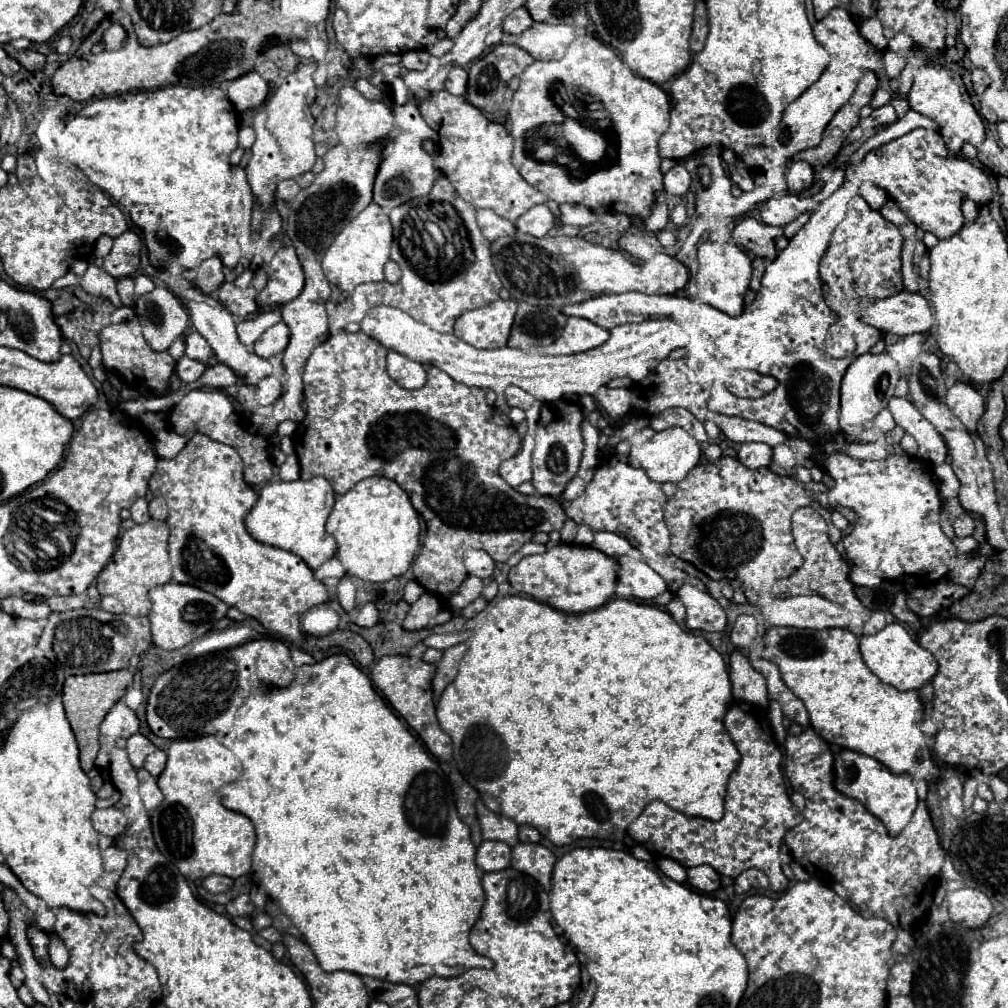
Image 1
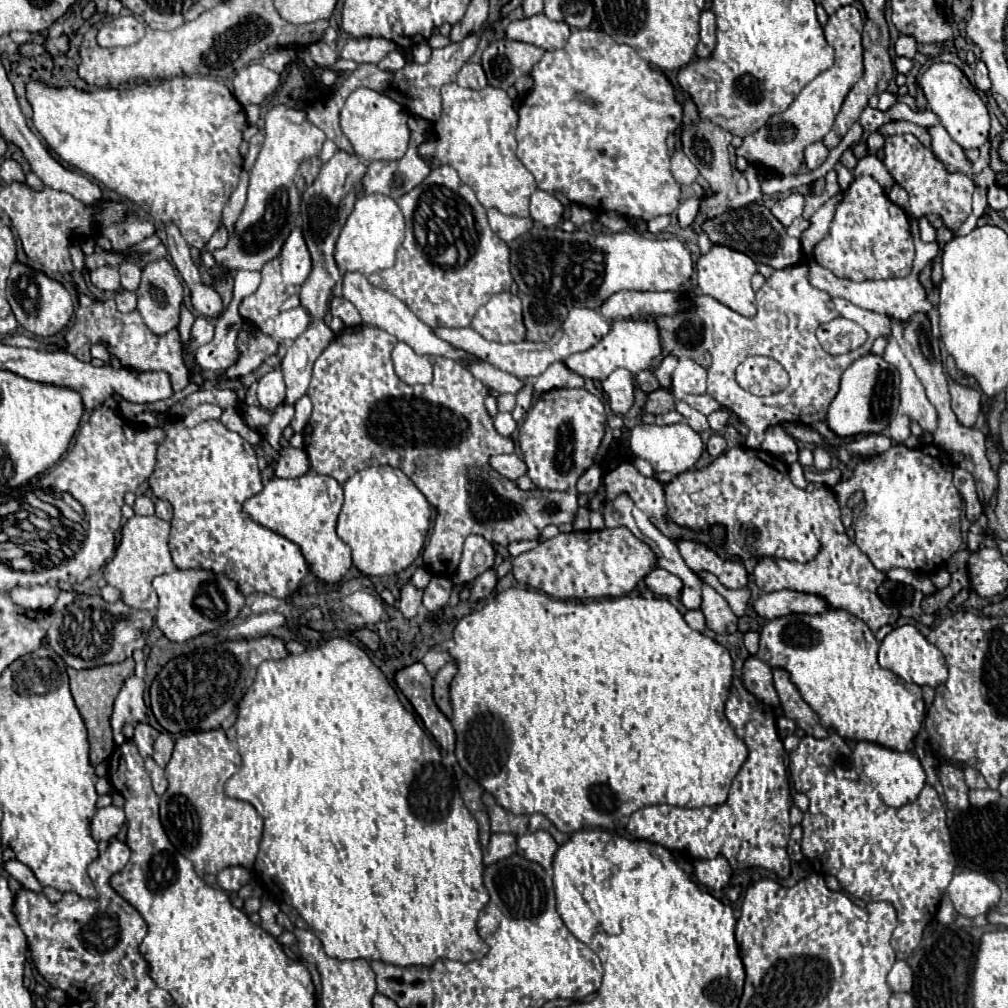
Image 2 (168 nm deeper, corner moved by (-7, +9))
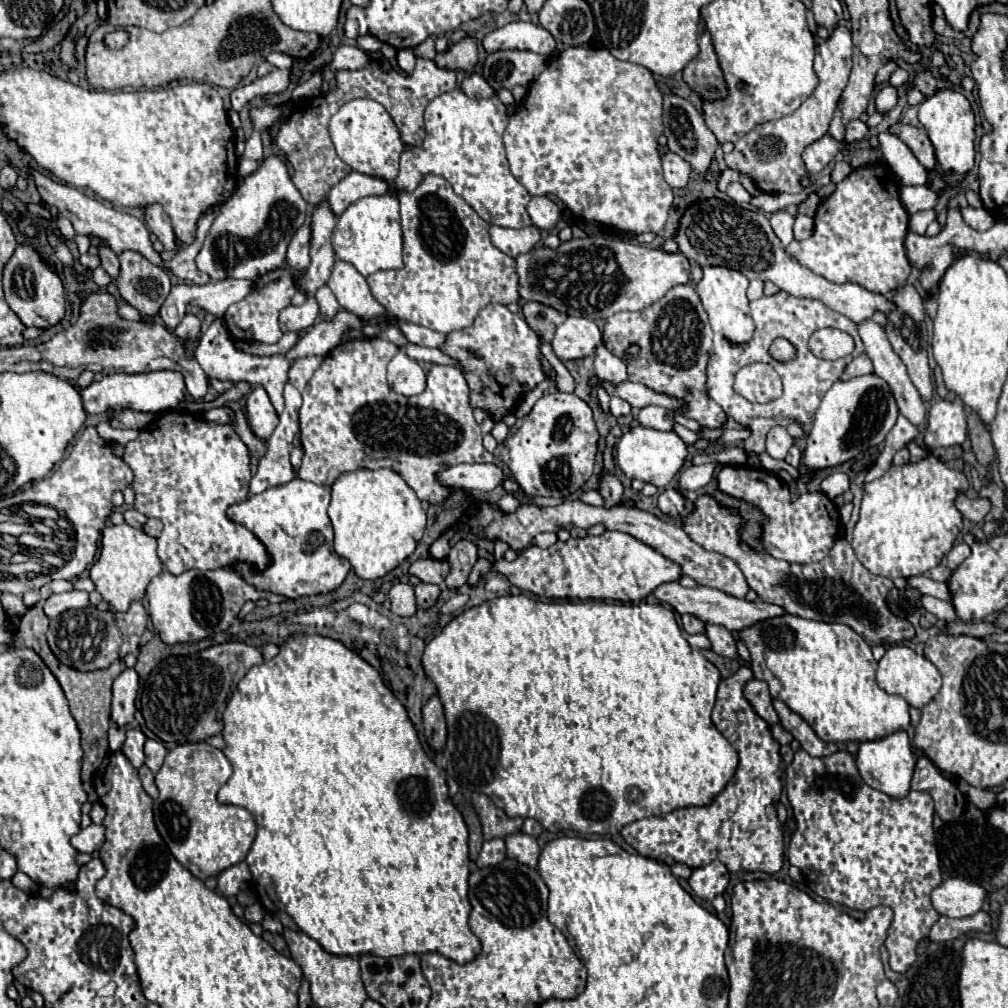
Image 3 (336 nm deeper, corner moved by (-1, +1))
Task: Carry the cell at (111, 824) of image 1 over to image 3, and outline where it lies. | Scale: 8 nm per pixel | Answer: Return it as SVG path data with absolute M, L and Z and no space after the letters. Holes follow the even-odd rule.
M89 825L85 829L81 829L73 839L71 845L79 851L79 853L89 853L95 855L99 851L99 847L105 841L105 827L103 825Z

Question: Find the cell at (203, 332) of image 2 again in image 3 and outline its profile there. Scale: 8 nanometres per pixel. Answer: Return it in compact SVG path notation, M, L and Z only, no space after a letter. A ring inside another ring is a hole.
M185 315L183 317L183 321L177 325L177 329L175 329L175 335L179 337L179 339L183 339L183 341L187 341L187 339L191 339L191 341L197 341L199 339L199 333L201 333L201 323L199 323L199 319L195 317L195 315Z

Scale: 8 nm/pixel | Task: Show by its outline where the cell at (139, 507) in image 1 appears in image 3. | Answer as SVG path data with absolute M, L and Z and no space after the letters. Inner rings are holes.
M127 509L123 515L125 515L125 523L131 527L137 527L137 529L141 529L147 521L147 517L143 513L139 513L137 509Z

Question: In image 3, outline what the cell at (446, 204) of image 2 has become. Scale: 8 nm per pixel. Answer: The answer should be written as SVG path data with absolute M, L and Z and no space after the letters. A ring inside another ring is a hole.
M427 175L415 191L403 191L401 203L401 227L403 227L403 267L397 271L377 271L367 277L373 297L399 321L417 323L439 333L451 333L465 329L473 323L477 313L489 303L517 303L517 273L515 259L493 247L487 227L463 197L459 197L451 183L439 175Z

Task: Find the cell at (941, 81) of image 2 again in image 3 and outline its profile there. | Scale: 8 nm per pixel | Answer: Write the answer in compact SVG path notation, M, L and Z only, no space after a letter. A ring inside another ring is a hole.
M939 89L919 105L919 121L925 127L937 155L937 169L951 171L947 177L949 185L955 185L963 175L973 169L975 161L975 113L971 111L965 95L953 89Z

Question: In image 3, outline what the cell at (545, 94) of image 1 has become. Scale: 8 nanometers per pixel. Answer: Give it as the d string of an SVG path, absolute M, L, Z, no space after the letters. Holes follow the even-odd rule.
M583 45L567 47L531 83L523 107L511 117L511 121L505 129L503 143L505 143L505 149L507 149L507 161L509 161L511 173L531 195L555 195L575 215L579 215L587 221L597 221L597 223L603 223L603 225L609 225L609 227L617 227L621 231L629 231L629 233L645 233L645 231L659 233L667 223L667 215L669 215L669 209L671 209L671 203L673 203L673 191L665 183L663 173L661 173L661 155L659 155L659 143L657 143L659 135L663 133L661 113L663 113L663 93L659 91L659 87L657 87L649 69L645 69L641 65L635 65L635 63L629 63L629 61L619 61L605 47L601 47L601 49L587 49Z

